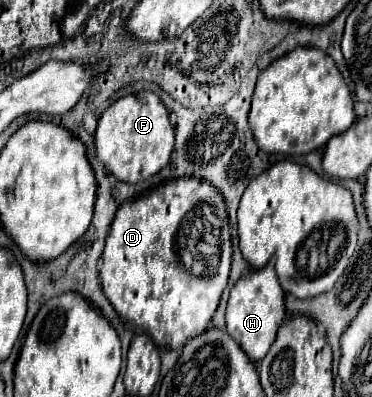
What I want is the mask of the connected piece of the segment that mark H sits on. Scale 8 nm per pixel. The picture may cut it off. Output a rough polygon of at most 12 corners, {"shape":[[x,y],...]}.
{"shape":[[272,265],[230,291],[230,337],[264,359],[284,319]]}

